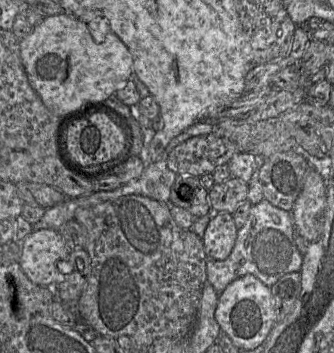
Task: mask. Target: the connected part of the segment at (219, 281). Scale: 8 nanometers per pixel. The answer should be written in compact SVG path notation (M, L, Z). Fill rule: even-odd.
M265 198L252 205L244 226L238 230L236 243L229 257L216 261L206 256L207 282L220 294L234 280L252 274L271 287L284 274L300 272L303 256L294 242L291 212L273 206Z

